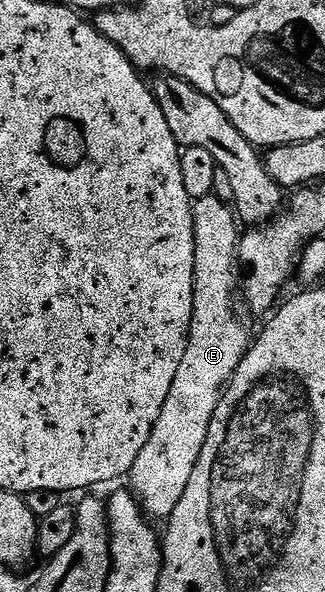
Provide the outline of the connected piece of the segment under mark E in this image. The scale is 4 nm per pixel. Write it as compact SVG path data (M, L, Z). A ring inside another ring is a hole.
M215 195L195 201L192 213L196 239L194 310L186 355L182 358L182 366L178 366L174 386L170 386L166 406L162 406L162 414L158 414L158 422L154 422L146 446L142 446L142 454L134 458L130 473L131 491L145 513L156 522L167 521L174 514L174 506L178 506L182 494L186 494L190 474L194 474L202 446L206 446L206 434L214 410L218 410L224 389L250 347L248 328L235 312L236 300L238 304L238 249L242 235L241 229L236 229L238 217Z

